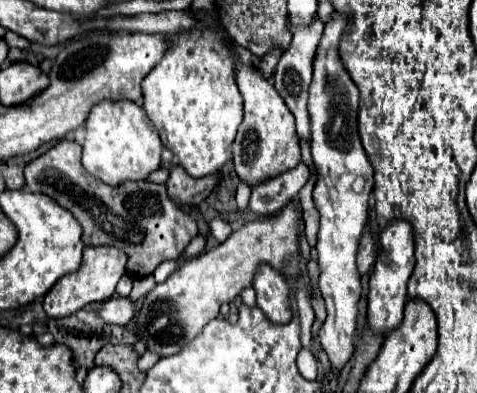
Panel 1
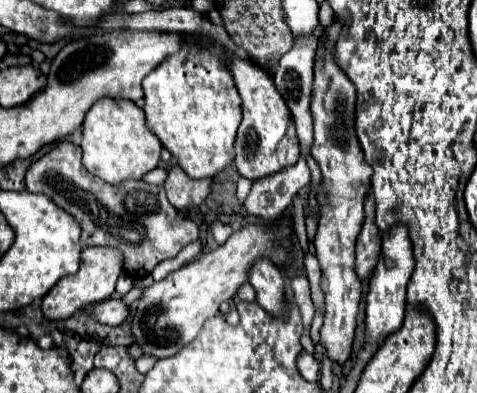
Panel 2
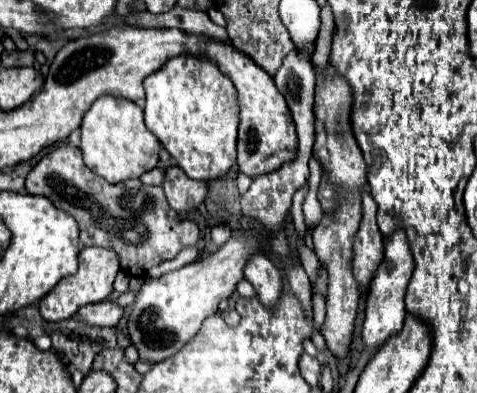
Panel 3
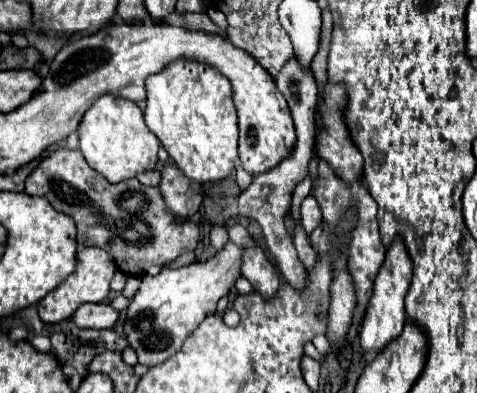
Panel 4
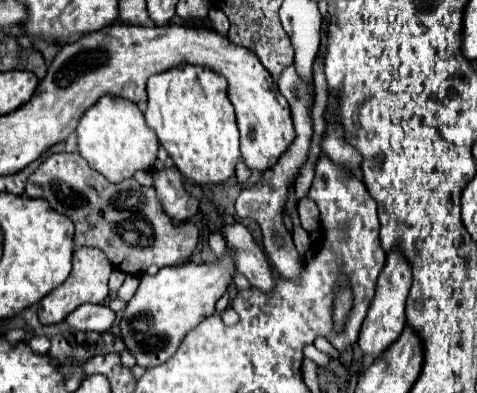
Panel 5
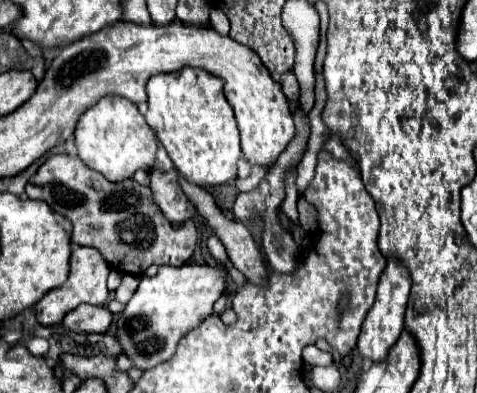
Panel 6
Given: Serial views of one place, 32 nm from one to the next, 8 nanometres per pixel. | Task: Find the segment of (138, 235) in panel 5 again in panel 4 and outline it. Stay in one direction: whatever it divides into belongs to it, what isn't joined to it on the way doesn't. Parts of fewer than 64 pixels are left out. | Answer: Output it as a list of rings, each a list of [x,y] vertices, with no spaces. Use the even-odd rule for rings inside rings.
[[[60,148],[44,158],[28,176],[26,194],[44,196],[52,208],[72,216],[78,228],[76,242],[104,248],[116,260],[118,270],[128,276],[144,276],[144,270],[152,264],[166,266],[184,250],[194,250],[200,240],[200,230],[194,222],[176,224],[174,216],[164,208],[158,188],[142,186],[136,178],[110,184],[84,162],[78,150]]]

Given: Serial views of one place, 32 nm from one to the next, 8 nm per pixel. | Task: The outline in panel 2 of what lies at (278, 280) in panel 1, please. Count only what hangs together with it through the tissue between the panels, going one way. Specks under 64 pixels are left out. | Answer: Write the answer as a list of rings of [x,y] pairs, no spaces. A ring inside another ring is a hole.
[[[260,258],[248,270],[248,282],[256,290],[256,300],[272,316],[282,316],[280,306],[284,300],[284,278],[280,270],[268,260]]]

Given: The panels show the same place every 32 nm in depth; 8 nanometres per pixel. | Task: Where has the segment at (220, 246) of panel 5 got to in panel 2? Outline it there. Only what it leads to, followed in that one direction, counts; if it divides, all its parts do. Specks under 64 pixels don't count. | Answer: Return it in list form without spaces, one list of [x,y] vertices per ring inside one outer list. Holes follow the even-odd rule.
[[[214,222],[210,228],[212,228],[212,236],[214,236],[216,244],[224,244],[232,234],[232,228],[228,224],[224,224],[224,222]]]

